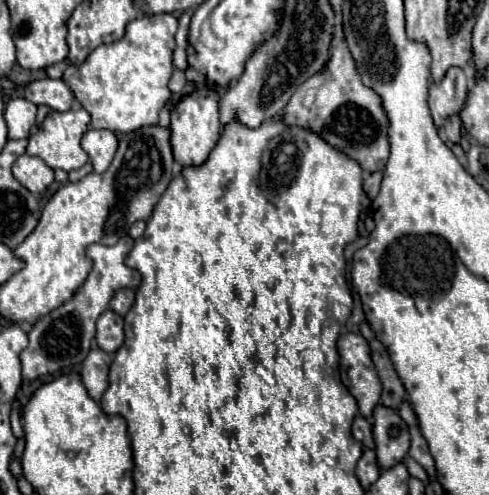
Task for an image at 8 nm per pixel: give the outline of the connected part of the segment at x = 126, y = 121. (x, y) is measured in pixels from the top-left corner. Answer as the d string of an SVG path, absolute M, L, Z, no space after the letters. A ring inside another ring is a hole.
M145 16L133 20L121 40L99 46L79 66L67 66L63 80L73 90L77 102L91 114L91 128L125 134L137 130L139 126L157 124L159 110L171 98L167 82L173 74L175 32L175 16Z

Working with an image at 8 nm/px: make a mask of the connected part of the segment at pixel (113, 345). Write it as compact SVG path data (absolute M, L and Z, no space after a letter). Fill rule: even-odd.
M107 308L99 318L97 318L97 334L95 334L97 346L115 352L123 344L123 318L115 314L111 308Z

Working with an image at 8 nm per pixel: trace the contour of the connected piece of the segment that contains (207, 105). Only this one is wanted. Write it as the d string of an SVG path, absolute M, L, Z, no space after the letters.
M199 88L191 94L183 96L173 112L171 112L171 146L175 160L181 166L199 166L199 162L207 160L207 154L215 148L215 142L221 134L219 120L219 96L211 88Z

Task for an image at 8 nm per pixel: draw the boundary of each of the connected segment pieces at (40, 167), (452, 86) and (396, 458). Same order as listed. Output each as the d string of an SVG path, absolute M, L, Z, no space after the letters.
M21 154L13 164L13 176L33 194L45 192L53 182L53 170L35 156Z
M457 66L449 68L439 82L429 84L429 108L437 128L443 128L447 114L459 114L463 98L467 98L467 76Z
M381 404L375 408L373 418L377 464L381 470L389 470L403 462L405 454L409 452L409 428L395 410L387 410Z

